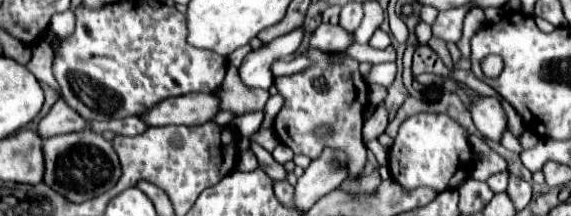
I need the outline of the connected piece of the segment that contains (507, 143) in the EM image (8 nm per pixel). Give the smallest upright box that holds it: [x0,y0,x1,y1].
[501,128,523,155]

